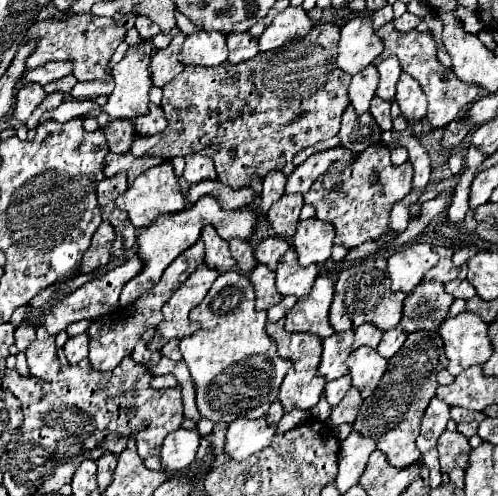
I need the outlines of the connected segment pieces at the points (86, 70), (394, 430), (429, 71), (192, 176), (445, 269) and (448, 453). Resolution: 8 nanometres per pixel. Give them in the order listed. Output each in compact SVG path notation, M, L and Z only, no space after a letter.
M72 14L66 20L46 20L36 22L26 32L26 40L36 40L34 52L26 60L26 68L38 68L52 60L70 60L74 64L72 74L76 80L100 80L106 82L110 78L108 62L124 40L126 30L120 28L112 18L98 18L94 14Z
M404 344L402 350L394 358L390 358L380 388L376 388L374 394L364 400L352 428L358 428L360 434L374 438L378 442L378 450L388 456L388 462L394 464L394 468L408 468L410 464L416 464L420 460L420 452L416 448L420 420L436 394L436 374L446 366L448 358L444 354L444 348L438 348L438 356L430 356L430 352L410 352L410 356L406 356Z
M386 24L378 30L378 36L382 38L384 42L384 52L376 58L376 64L384 58L388 58L390 54L398 56L400 64L402 64L402 70L406 74L410 74L412 78L416 78L428 98L428 122L434 126L434 128L444 128L448 126L456 116L460 116L470 102L474 102L478 98L478 92L480 88L476 84L466 84L462 80L456 78L456 74L448 68L444 68L438 58L436 58L436 42L432 38L430 32L418 32L418 30L412 30L412 32L398 32L394 28L394 24Z
M202 154L186 156L184 180L188 184L196 184L196 182L202 182L202 180L216 180L214 162L208 156L202 156Z
M440 246L440 248L438 248L440 262L438 262L434 268L430 268L430 272L426 272L424 280L438 280L438 282L442 282L442 284L446 284L446 282L454 280L454 278L458 276L460 268L458 268L458 266L454 266L454 262L452 262L452 254L454 254L454 252L452 252L452 248Z
M444 432L438 439L439 462L442 474L448 474L452 468L466 468L470 456L468 438L460 432Z

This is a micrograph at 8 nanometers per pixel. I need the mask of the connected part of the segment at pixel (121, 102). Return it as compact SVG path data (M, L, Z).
M142 40L140 44L134 44L128 48L126 56L112 68L112 76L114 76L114 92L108 96L108 104L99 106L92 110L92 116L98 117L101 113L106 113L110 118L126 118L126 120L134 120L138 116L144 116L148 112L148 92L152 88L152 80L150 80L150 64L152 58L152 42L150 40Z

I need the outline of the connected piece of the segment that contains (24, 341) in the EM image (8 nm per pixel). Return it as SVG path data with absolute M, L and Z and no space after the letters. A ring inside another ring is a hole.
M22 322L18 328L16 328L16 348L18 350L26 350L36 338L36 328L34 324L28 324L28 322Z

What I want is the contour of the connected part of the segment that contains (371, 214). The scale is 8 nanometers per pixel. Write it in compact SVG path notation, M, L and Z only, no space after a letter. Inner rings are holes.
M382 144L370 146L366 152L346 164L332 164L330 172L318 182L312 184L310 192L304 194L304 202L316 208L316 218L330 222L336 228L336 244L346 248L356 248L364 242L376 240L388 230L388 216L394 202L402 200L412 190L412 164L404 162L402 166L394 166L390 162L390 150ZM380 172L380 182L372 184L370 174Z

